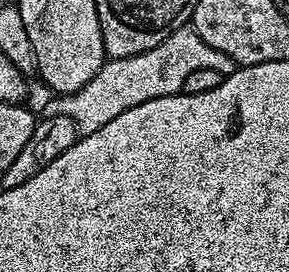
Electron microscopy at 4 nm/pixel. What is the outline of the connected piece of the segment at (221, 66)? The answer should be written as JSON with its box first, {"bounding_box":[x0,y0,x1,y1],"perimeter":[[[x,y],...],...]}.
{"bounding_box":[43,26,235,136],"perimeter":[[[192,26],[180,27],[171,33],[155,49],[147,49],[143,53],[135,53],[135,57],[109,59],[79,89],[70,95],[49,97],[43,109],[45,115],[66,115],[75,121],[78,136],[95,133],[95,129],[103,129],[107,121],[115,121],[119,113],[127,113],[127,109],[135,109],[135,105],[143,105],[143,101],[151,101],[155,97],[180,95],[183,92],[183,81],[187,81],[190,73],[195,69],[215,69],[220,75],[227,76],[235,70],[235,64],[227,53],[219,53],[219,49],[211,49],[199,33],[195,33]]]}

